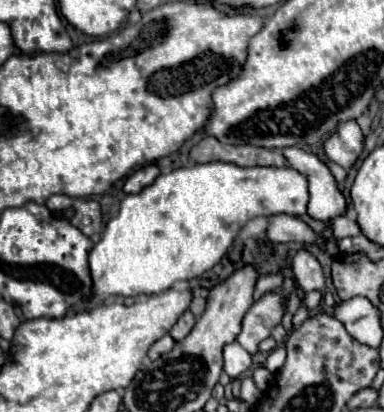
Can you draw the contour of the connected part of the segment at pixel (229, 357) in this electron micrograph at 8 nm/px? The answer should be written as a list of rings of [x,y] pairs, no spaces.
[[[234,341],[224,347],[224,371],[232,379],[242,377],[250,369],[250,365],[252,365],[252,355],[246,349],[242,349],[242,345]]]

